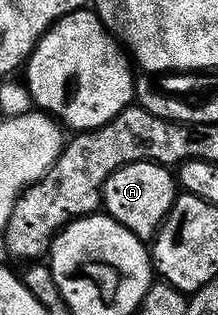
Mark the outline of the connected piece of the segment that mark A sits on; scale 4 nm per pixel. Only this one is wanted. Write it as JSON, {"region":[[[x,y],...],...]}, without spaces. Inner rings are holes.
{"region":[[[153,161],[129,163],[116,168],[102,186],[102,207],[120,225],[136,233],[143,241],[153,240],[166,220],[176,198],[176,175],[169,166]]]}

